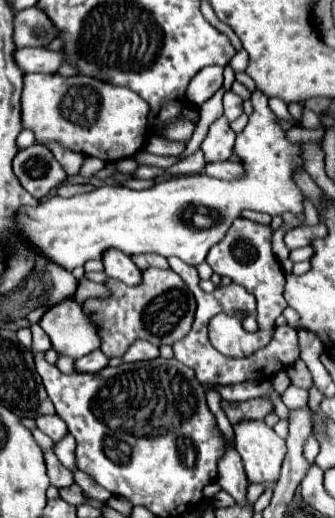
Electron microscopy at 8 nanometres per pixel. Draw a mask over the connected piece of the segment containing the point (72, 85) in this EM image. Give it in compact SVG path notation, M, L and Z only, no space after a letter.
M24 75L22 125L36 133L36 141L60 141L64 147L114 163L138 153L148 139L148 103L134 91L98 81L96 77L76 75Z

